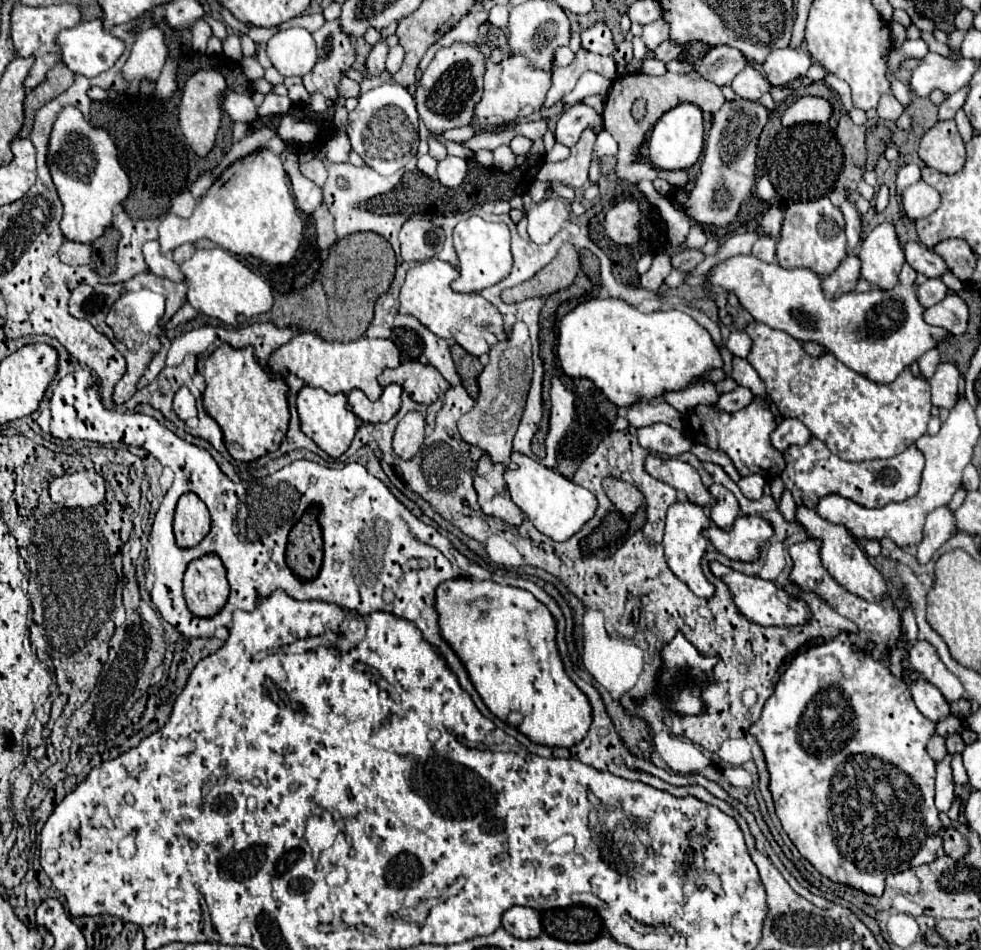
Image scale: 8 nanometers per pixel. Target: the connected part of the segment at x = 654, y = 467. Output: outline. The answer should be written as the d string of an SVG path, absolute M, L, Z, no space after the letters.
M649 455L645 461L645 471L651 477L675 487L677 491L683 491L687 495L687 499L695 505L711 507L715 503L709 489L701 483L699 473L689 463L683 463L675 457L661 459L657 455Z

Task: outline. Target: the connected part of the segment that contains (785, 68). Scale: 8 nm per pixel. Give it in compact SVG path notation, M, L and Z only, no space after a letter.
M779 49L771 51L767 63L763 65L765 75L771 83L787 83L795 77L803 77L811 67L811 57L805 49Z

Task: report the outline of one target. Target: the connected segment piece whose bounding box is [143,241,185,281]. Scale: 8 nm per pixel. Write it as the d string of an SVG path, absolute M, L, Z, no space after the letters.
M157 241L145 243L143 255L145 255L145 263L147 263L151 273L155 273L159 277L165 277L165 279L171 279L171 281L183 281L185 279L179 265L173 261L173 255L171 253L161 253Z

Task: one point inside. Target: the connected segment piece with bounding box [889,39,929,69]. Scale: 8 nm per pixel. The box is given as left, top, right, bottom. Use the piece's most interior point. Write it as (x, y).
(917, 49)

